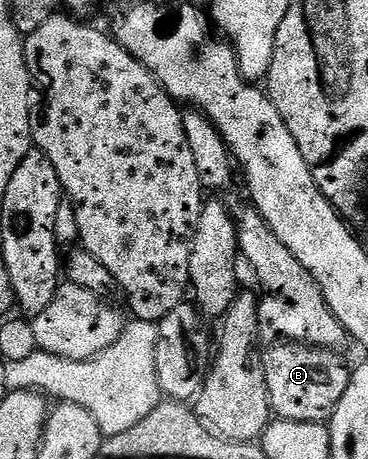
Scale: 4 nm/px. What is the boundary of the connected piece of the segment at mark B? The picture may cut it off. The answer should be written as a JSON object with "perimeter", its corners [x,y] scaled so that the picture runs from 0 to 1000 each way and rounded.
{"perimeter":[[[761,745],[734,752],[715,767],[715,804],[739,900],[785,919],[875,924],[897,915],[957,815],[957,804],[932,795],[921,773],[918,765],[848,758],[842,749]]]}

